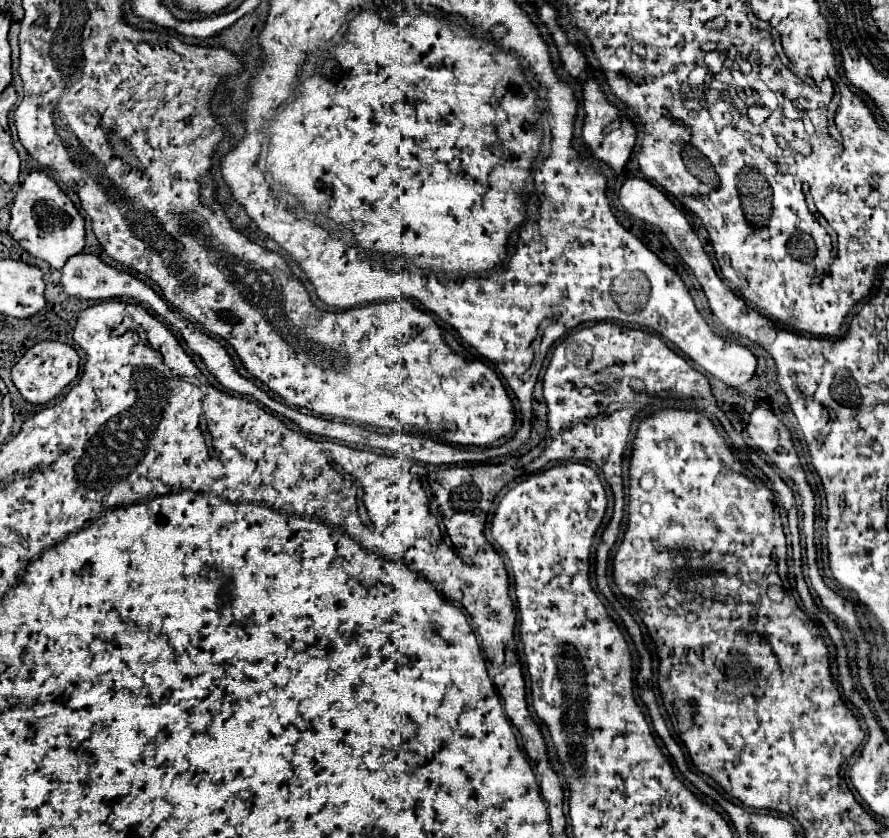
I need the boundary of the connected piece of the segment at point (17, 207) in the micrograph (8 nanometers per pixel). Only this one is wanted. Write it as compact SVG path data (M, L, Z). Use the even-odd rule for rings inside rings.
M30 172L26 176L12 202L8 232L30 256L46 260L54 270L60 270L70 256L84 250L84 218L72 200L44 172Z

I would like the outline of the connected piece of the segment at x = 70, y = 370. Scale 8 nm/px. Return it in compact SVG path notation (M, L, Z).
M38 342L24 352L24 356L12 366L12 382L22 398L30 404L46 404L54 400L76 376L80 368L80 356L76 350L62 342Z

